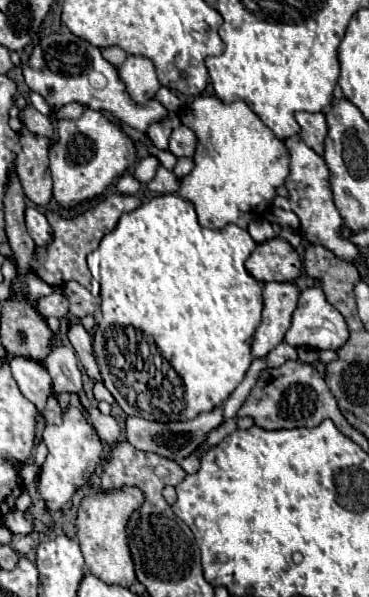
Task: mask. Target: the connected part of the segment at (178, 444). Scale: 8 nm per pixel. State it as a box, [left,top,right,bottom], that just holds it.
[127,409,223,461]

